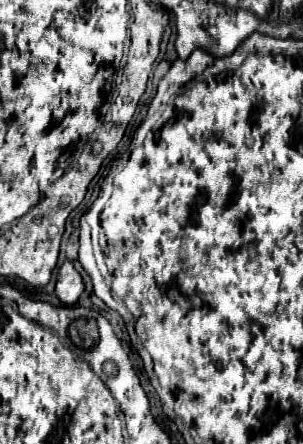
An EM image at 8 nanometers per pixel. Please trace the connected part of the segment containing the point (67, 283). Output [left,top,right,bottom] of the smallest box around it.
[56,261,84,303]

